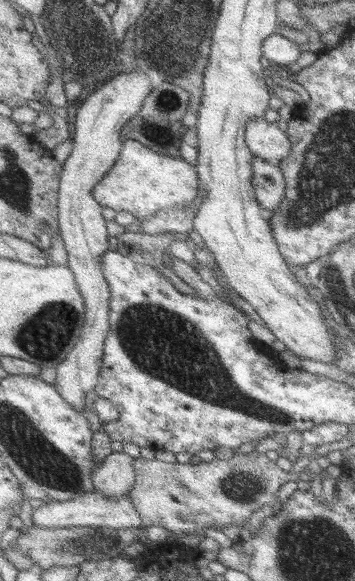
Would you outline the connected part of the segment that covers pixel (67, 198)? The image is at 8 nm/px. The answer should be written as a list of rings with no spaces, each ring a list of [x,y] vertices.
[[[135,68],[128,74],[118,74],[104,88],[94,90],[77,110],[73,149],[61,174],[59,192],[59,227],[66,250],[69,252],[69,266],[86,302],[86,324],[79,341],[56,368],[56,385],[72,407],[83,414],[86,396],[97,388],[105,342],[111,329],[110,285],[103,271],[103,256],[110,250],[106,220],[102,216],[103,203],[95,197],[95,187],[111,171],[123,153],[122,128],[143,108],[144,101],[151,93],[152,82],[146,68]]]

